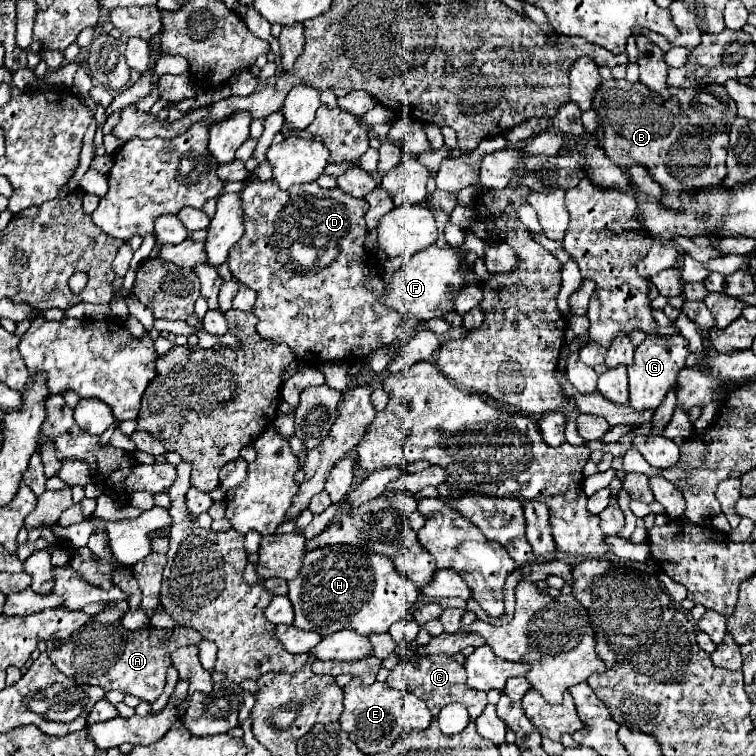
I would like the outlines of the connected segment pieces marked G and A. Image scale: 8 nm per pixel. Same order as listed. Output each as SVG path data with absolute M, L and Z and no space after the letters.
M648 335L642 345L636 347L634 361L628 367L628 381L630 381L630 407L636 411L644 409L658 409L664 401L670 387L676 383L678 371L686 365L688 341L682 335L670 335L670 337L654 337Z
M110 607L94 615L82 629L78 629L74 639L68 641L48 641L48 657L52 663L70 679L84 685L98 685L104 691L120 689L128 695L156 701L166 685L166 671L170 667L170 653L182 645L198 645L202 635L188 627L174 629L154 629L144 627L140 631L128 631L120 625L122 611Z

